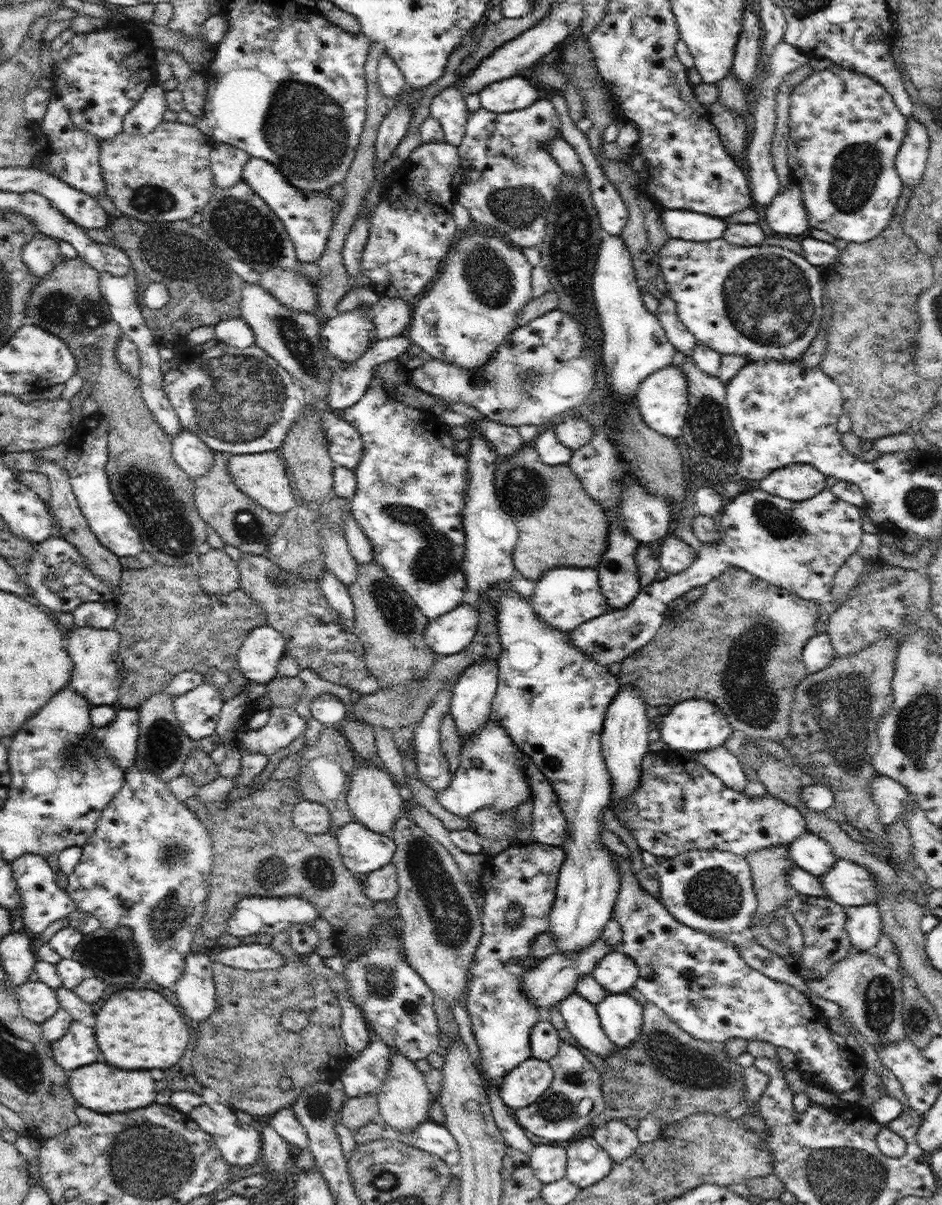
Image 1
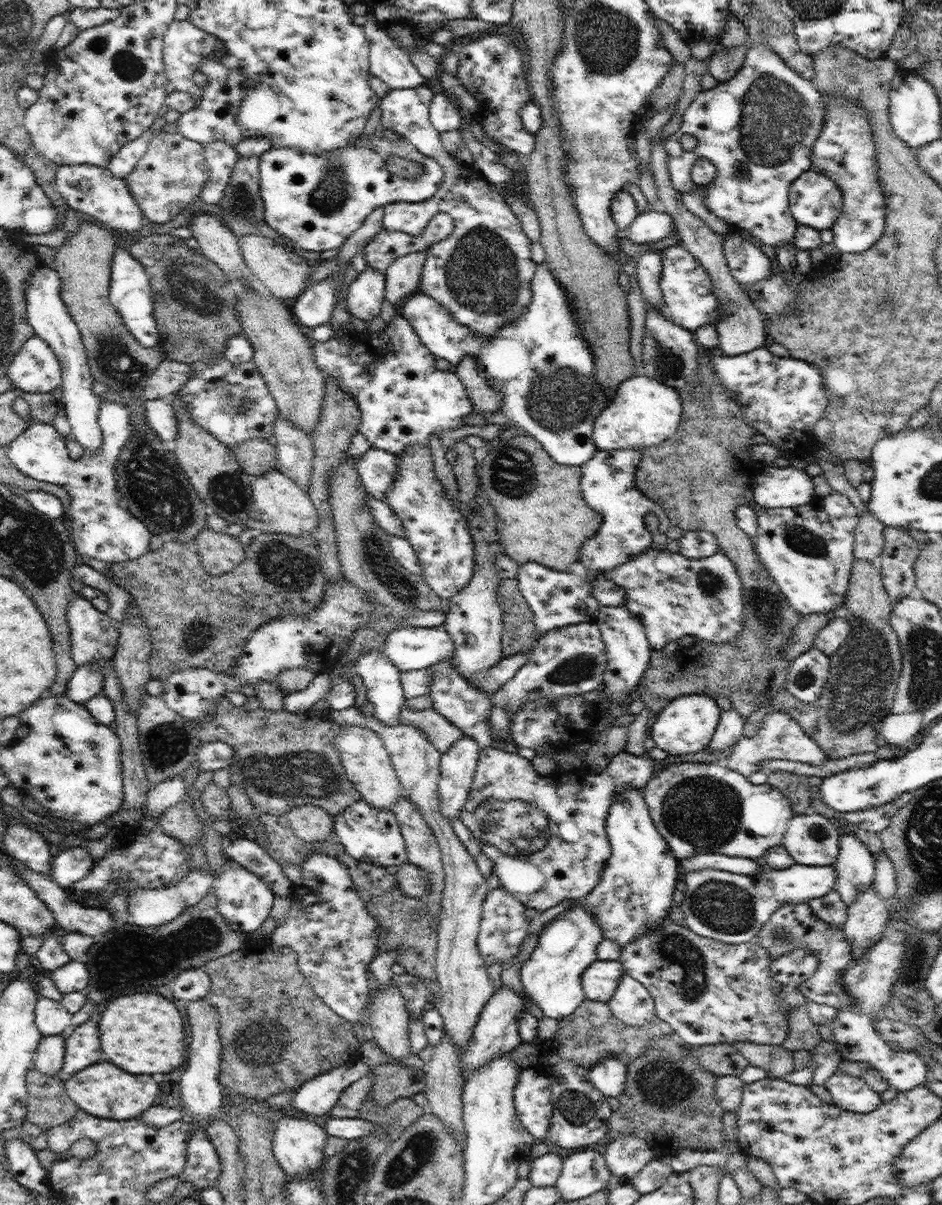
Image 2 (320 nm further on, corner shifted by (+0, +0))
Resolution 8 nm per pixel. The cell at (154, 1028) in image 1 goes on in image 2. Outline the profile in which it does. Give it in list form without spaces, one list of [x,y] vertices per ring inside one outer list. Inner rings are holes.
[[[152,992],[112,1000],[100,1018],[100,1040],[108,1060],[130,1074],[166,1074],[178,1068],[186,1056],[184,1028],[176,1006]]]

